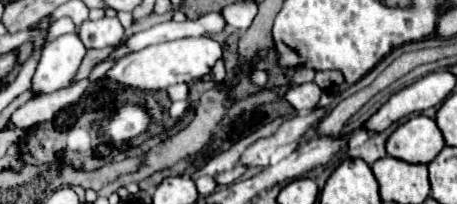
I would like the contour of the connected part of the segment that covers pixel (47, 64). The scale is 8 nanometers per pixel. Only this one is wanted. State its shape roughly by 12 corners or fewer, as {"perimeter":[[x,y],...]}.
{"perimeter":[[76,33],[46,45],[34,97],[74,81],[86,47]]}

